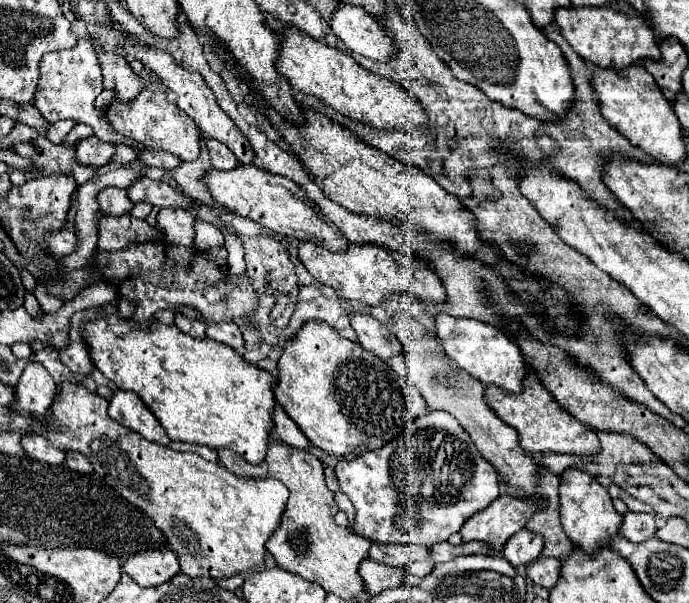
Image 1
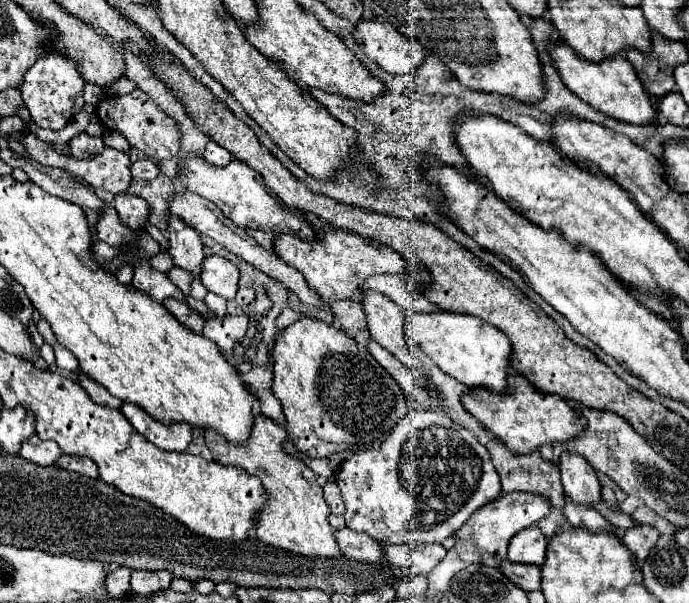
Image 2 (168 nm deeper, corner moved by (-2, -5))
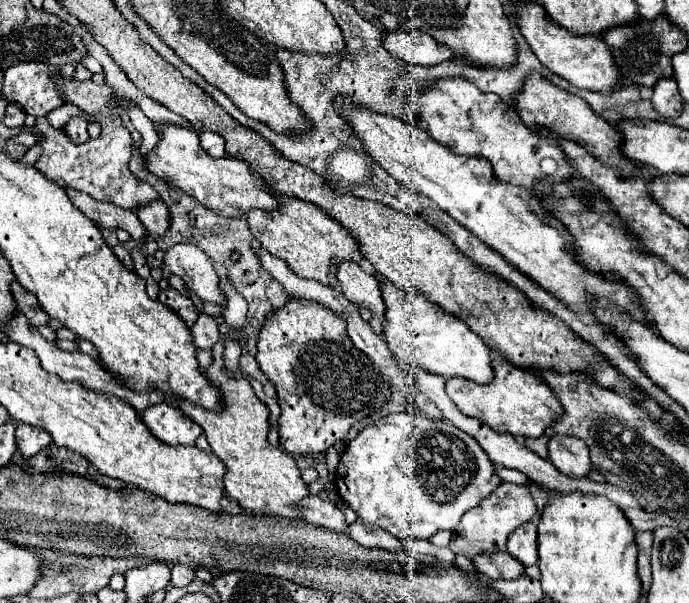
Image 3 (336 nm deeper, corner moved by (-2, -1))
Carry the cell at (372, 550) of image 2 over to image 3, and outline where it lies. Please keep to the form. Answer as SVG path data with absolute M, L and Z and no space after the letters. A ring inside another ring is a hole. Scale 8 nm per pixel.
M307 496L299 502L303 520L307 524L335 530L339 534L349 534L349 524L343 518L343 512L329 500L323 500L321 496Z

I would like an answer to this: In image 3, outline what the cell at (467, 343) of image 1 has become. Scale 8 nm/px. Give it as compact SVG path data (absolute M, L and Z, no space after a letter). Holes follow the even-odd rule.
M379 276L379 280L383 282L381 290L387 304L383 338L399 362L419 364L443 378L461 376L479 384L489 384L489 380L493 380L491 350L463 320L445 312L439 304L429 302L425 296L409 294L391 286L383 276Z

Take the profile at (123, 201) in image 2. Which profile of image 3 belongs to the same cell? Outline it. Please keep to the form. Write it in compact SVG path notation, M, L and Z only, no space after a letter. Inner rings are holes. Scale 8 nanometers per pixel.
M151 200L149 204L143 204L135 210L137 218L141 220L141 224L145 226L145 230L153 236L159 238L163 230L167 230L169 224L169 212L167 206L161 200Z

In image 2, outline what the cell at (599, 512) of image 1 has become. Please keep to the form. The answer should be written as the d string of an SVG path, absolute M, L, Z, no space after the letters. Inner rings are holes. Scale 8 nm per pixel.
M563 452L559 458L559 470L565 496L569 496L573 502L591 504L601 500L601 484L597 474L591 464L583 460L583 456L575 452Z

